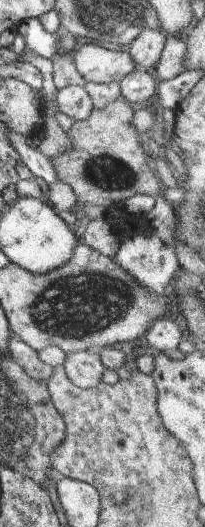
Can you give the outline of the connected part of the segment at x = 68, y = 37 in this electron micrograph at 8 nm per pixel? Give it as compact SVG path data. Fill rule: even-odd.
M30 19L20 26L24 47L40 58L51 59L55 53L67 55L75 48L75 36L68 30L57 28L55 33L47 33L39 19Z

